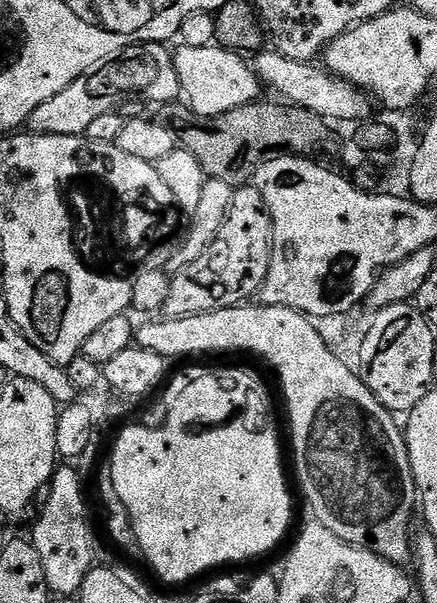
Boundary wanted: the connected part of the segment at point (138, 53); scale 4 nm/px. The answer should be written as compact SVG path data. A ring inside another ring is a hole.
M131 44L118 54L110 54L110 58L98 62L93 71L79 76L77 80L70 82L70 86L66 86L66 90L61 90L54 94L54 98L42 102L42 106L38 106L34 114L30 114L27 131L38 136L83 136L98 117L123 109L123 104L168 104L171 100L179 101L182 93L178 70L172 61L173 53L166 49L164 44Z

